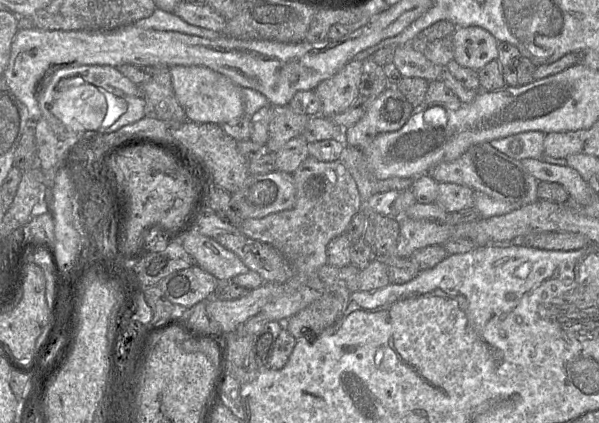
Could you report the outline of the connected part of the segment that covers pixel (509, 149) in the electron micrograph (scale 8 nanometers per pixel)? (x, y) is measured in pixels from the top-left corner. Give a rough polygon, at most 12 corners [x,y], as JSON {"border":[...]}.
{"border":[[526,131],[489,142],[505,155],[542,158],[545,133]]}

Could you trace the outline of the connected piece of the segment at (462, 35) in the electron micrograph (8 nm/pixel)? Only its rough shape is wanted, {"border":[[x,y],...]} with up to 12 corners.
{"border":[[478,26],[458,27],[454,60],[479,71],[498,60],[498,40]]}

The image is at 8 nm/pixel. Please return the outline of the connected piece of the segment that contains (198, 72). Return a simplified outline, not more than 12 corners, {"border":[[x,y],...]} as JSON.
{"border":[[205,66],[170,67],[196,123],[245,115],[242,88]]}

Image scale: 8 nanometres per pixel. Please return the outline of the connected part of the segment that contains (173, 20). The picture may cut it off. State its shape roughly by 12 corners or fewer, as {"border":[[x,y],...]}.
{"border":[[158,8],[133,25],[142,29],[181,32],[208,39],[219,32],[191,25]]}

